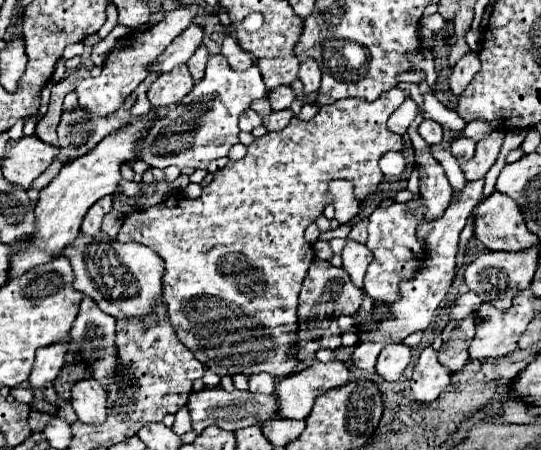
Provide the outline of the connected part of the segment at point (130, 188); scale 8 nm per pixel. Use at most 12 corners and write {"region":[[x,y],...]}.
{"region":[[127,182],[119,184],[115,194],[137,198],[143,194],[141,184]]}

